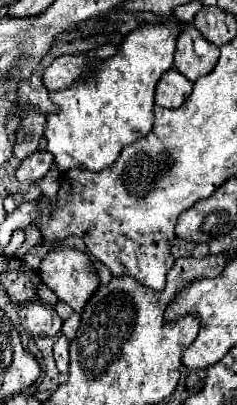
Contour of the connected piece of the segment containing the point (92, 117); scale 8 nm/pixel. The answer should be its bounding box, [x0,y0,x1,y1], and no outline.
[45,25,179,173]

